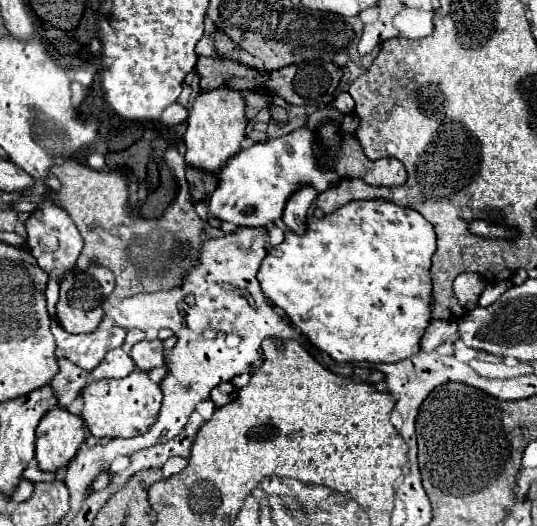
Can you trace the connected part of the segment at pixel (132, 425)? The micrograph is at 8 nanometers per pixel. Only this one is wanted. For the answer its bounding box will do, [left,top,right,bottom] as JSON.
[81,369,161,437]

